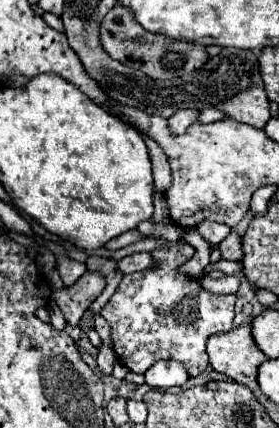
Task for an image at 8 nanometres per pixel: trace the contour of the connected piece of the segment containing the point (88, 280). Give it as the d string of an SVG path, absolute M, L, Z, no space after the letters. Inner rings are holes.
M87 271L75 285L53 293L51 297L59 303L69 325L77 325L83 313L105 289L105 277L95 271Z

